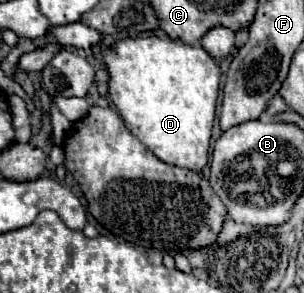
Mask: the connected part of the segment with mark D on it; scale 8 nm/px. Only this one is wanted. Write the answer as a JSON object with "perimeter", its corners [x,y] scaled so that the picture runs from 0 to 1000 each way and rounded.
{"perimeter":[[[530,123],[411,130],[339,177],[359,246],[359,334],[385,362],[411,430],[543,560],[661,587],[688,539],[694,430],[707,410],[707,355],[720,321],[727,239],[707,205],[661,164],[602,143],[569,143]]]}

